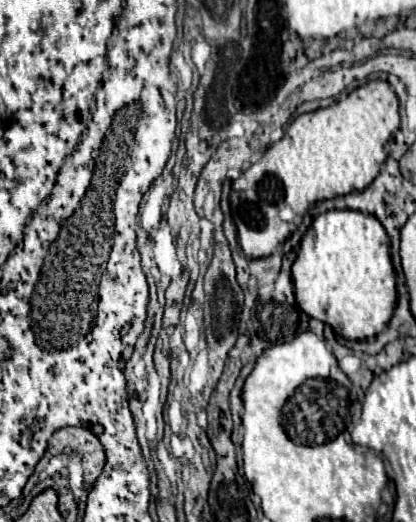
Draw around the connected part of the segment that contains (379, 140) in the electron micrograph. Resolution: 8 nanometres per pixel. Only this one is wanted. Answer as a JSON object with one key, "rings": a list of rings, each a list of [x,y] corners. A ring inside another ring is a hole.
{"rings":[[[371,80],[327,108],[297,116],[285,136],[231,186],[231,214],[245,256],[271,256],[293,234],[295,224],[279,216],[285,206],[303,216],[317,200],[367,188],[381,172],[387,158],[385,146],[397,130],[399,100],[385,80]]]}

